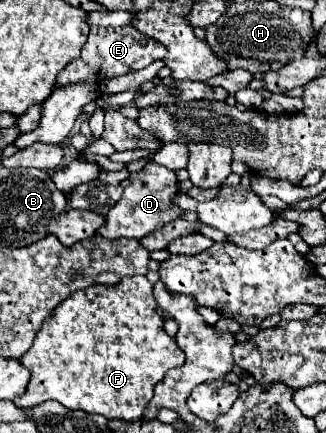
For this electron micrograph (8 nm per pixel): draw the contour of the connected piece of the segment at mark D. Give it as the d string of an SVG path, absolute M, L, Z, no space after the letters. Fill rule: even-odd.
M149 162L143 170L129 176L129 186L125 188L121 200L107 212L105 226L99 228L103 238L135 238L141 240L147 234L163 228L167 222L173 222L183 216L183 210L173 204L173 198L179 192L179 180L175 172L159 166L157 162Z

